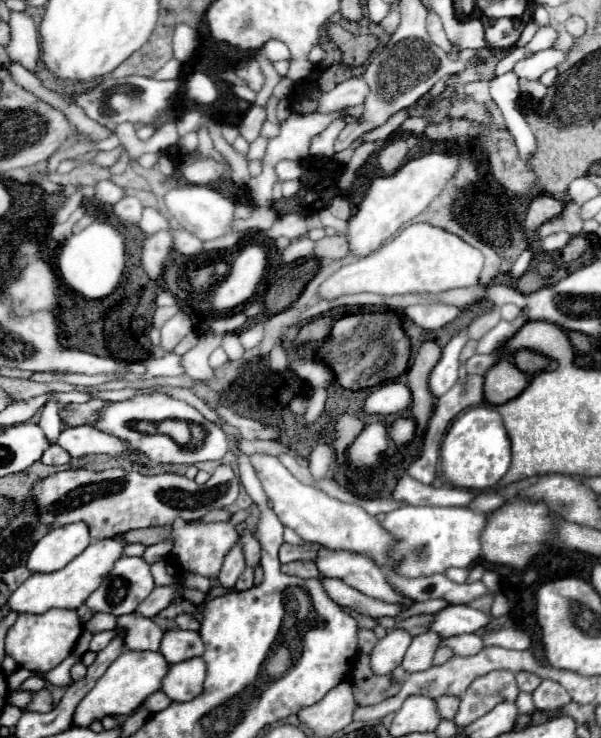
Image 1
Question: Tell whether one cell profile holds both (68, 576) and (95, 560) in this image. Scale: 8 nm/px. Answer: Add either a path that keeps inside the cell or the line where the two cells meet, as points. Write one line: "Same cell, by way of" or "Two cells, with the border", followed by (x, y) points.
Same cell, by way of (80, 564)

